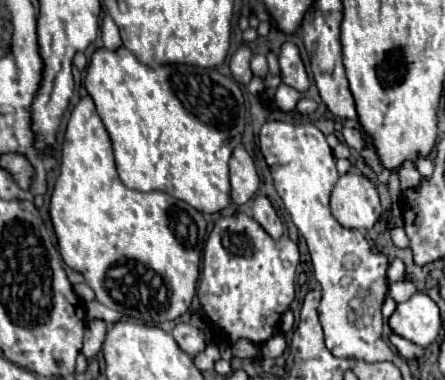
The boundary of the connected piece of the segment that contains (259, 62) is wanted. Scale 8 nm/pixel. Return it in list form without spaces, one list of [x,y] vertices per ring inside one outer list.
[[[255,55],[251,59],[251,69],[253,69],[255,77],[265,79],[265,75],[267,75],[267,59],[265,59],[265,55]]]

